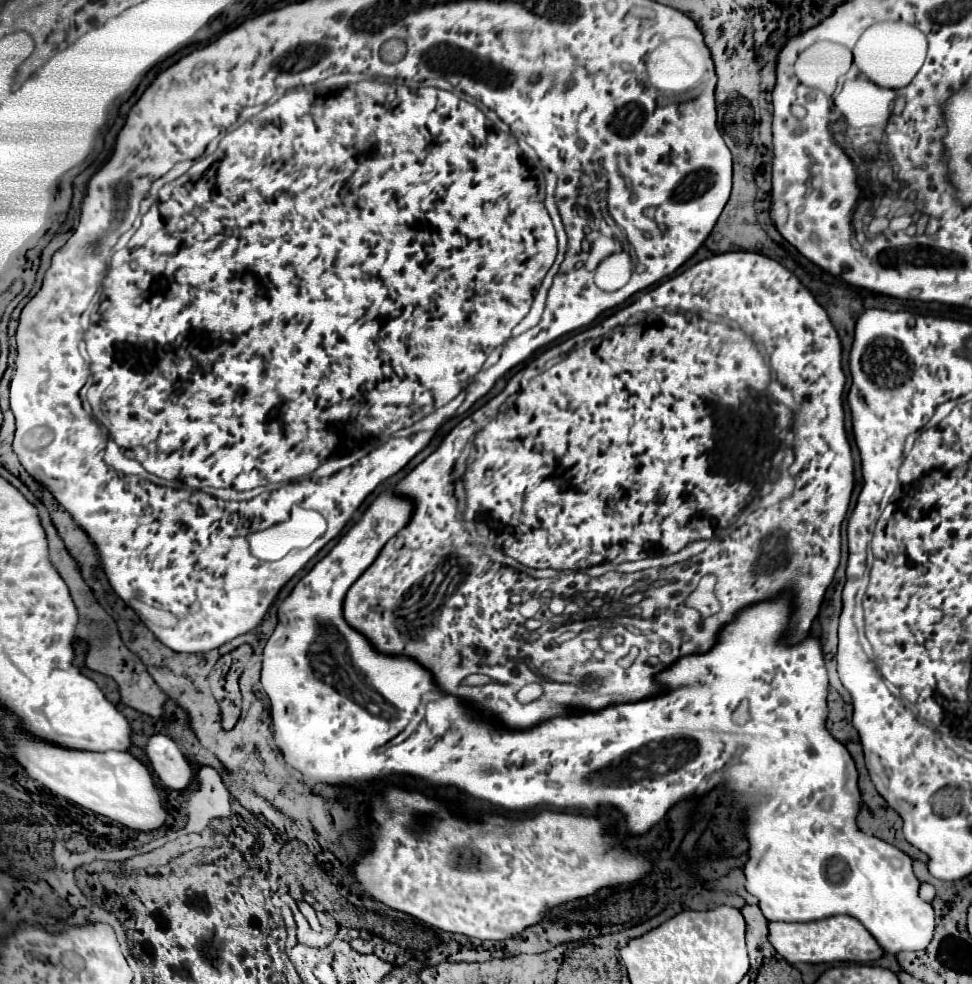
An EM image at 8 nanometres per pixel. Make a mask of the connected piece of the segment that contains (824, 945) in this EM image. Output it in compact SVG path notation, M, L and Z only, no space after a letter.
M837 915L811 923L769 923L769 941L777 953L789 963L835 963L835 961L857 961L869 963L885 955L877 939L859 923L855 917Z

